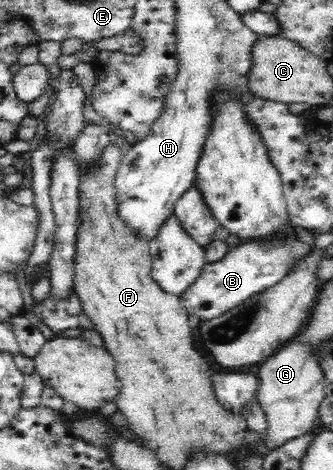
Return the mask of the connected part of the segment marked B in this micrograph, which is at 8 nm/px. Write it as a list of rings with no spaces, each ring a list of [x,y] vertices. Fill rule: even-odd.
[[[278,233],[278,236],[271,241],[243,241],[239,246],[230,248],[229,252],[224,256],[223,260],[215,263],[207,263],[203,266],[203,272],[194,284],[191,284],[186,291],[180,294],[181,304],[186,308],[187,314],[195,314],[202,321],[211,320],[216,316],[225,314],[231,308],[239,306],[251,296],[257,295],[267,288],[271,288],[274,284],[279,283],[313,248],[301,242],[295,237],[287,237],[285,233]]]

